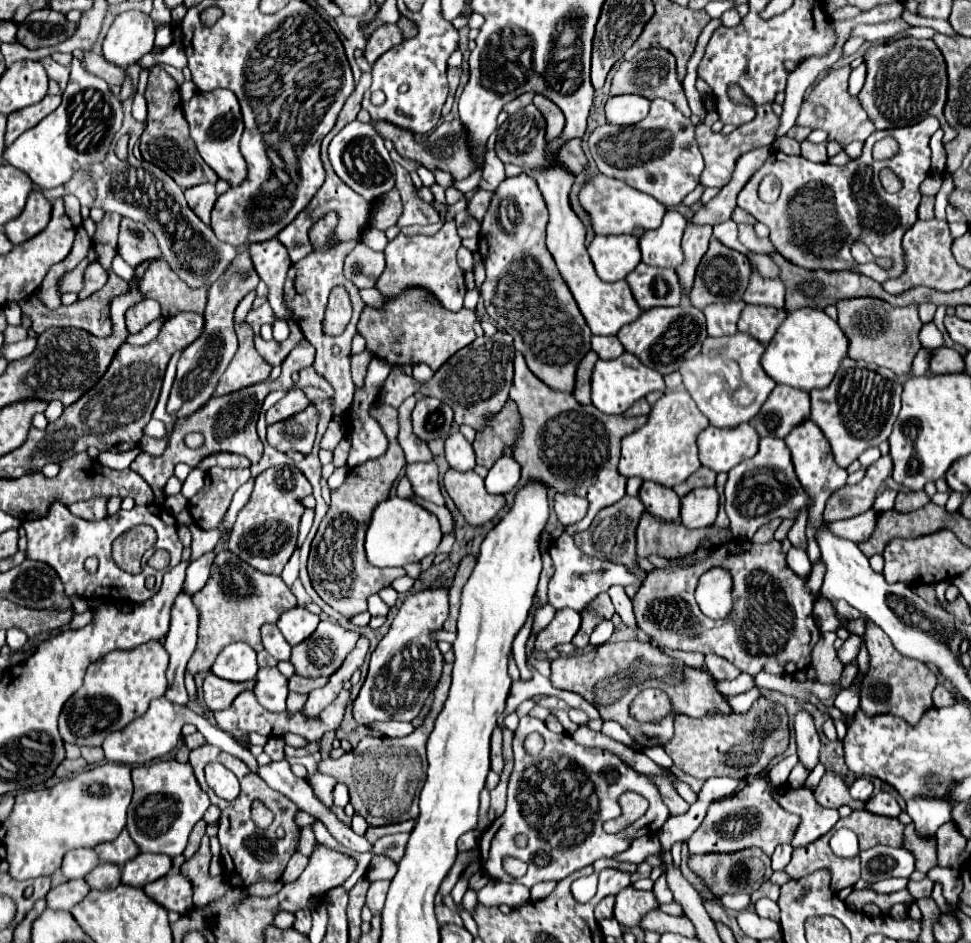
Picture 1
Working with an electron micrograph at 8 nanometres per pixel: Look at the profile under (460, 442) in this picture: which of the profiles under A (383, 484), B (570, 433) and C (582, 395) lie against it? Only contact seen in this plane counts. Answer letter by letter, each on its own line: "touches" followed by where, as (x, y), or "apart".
A: apart
B: apart
C: apart

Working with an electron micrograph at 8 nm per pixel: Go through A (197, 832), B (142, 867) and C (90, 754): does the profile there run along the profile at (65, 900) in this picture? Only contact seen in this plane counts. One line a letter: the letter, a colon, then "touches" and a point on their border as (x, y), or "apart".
A: apart
B: apart
C: apart

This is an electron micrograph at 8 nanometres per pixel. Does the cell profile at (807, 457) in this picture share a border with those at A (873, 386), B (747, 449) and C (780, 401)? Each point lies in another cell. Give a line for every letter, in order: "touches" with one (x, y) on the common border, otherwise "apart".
A: touches (829, 444)
B: apart
C: touches (795, 426)

